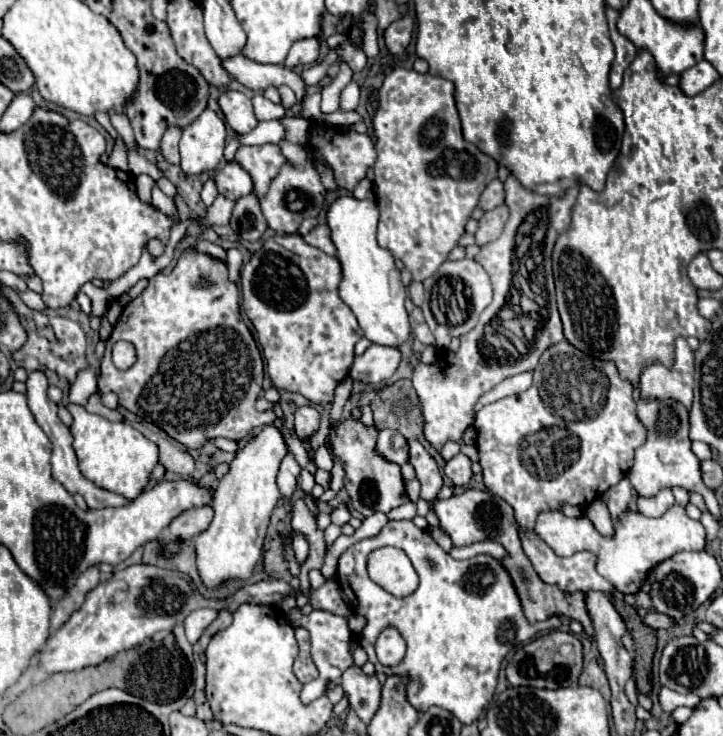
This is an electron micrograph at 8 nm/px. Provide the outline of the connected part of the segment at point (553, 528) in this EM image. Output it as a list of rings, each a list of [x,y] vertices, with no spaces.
[[[678,503],[660,517],[646,517],[640,511],[626,509],[618,515],[618,519],[614,519],[614,535],[610,537],[602,535],[586,515],[570,519],[562,511],[540,511],[534,523],[534,533],[560,557],[570,557],[574,551],[594,553],[596,571],[622,593],[636,593],[648,573],[674,553],[706,549],[704,525],[690,519]]]

